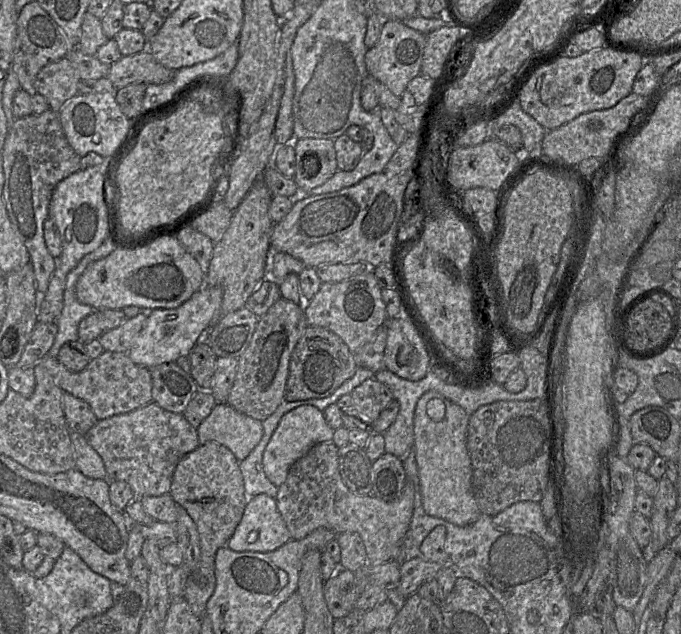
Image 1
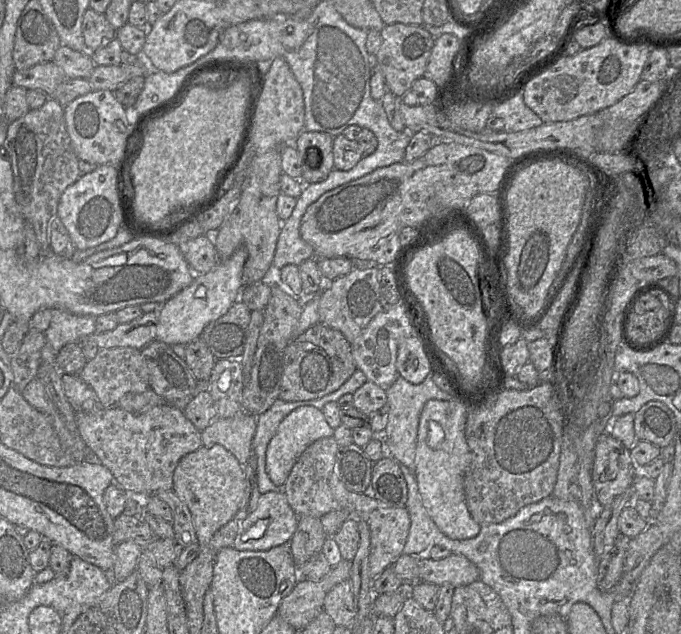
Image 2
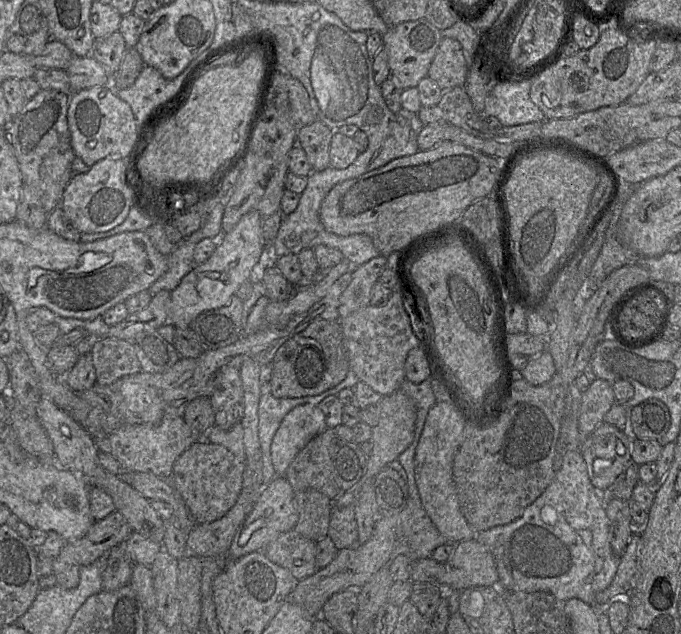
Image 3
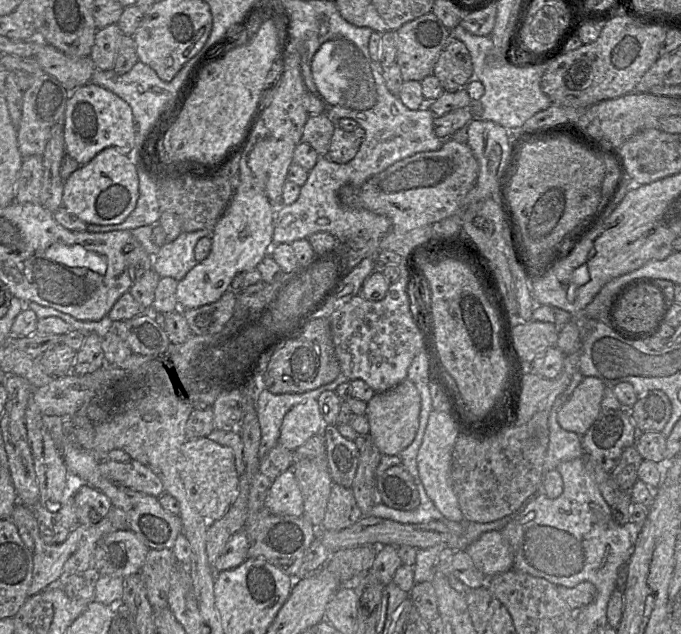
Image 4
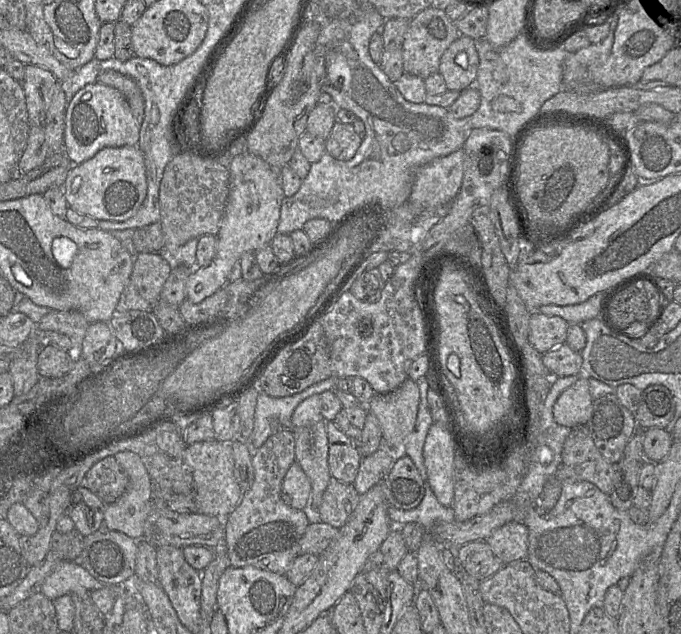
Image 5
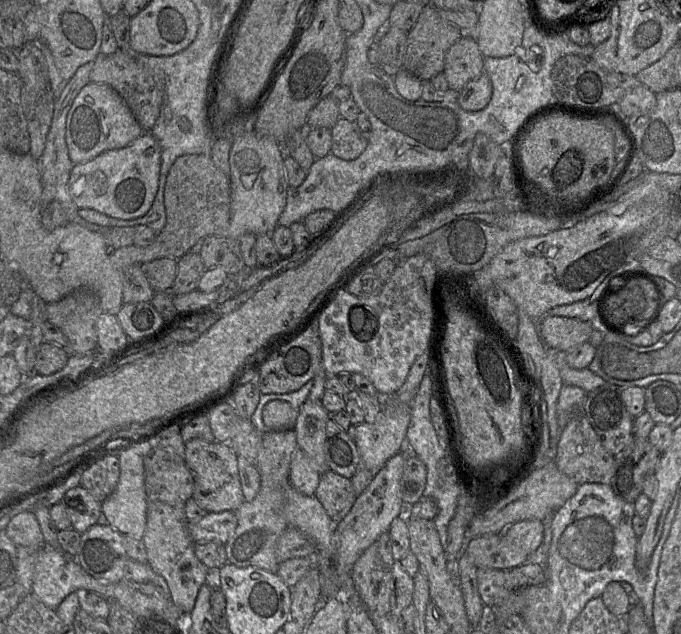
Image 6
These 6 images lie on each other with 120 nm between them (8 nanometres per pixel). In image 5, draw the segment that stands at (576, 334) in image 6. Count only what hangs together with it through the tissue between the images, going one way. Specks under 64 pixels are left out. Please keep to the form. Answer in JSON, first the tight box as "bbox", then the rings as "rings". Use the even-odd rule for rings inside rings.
{"bbox":[528,311,569,354],"rings":[[[539,311],[530,312],[528,340],[540,354],[544,354],[566,341],[569,323],[558,316],[546,316]]]}

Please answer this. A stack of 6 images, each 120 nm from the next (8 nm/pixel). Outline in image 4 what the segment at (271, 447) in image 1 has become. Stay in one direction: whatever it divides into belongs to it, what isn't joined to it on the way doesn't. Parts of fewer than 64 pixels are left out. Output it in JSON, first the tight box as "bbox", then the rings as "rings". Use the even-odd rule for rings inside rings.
{"bbox":[278,398,324,451],"rings":[[[310,398],[292,407],[284,416],[278,444],[295,451],[324,427],[318,399]]]}

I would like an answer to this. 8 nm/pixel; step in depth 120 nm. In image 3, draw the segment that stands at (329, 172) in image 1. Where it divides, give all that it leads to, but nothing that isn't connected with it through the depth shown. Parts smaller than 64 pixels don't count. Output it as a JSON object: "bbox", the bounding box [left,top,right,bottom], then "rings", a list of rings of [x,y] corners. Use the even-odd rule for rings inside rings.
{"bbox":[297,120,333,171],"rings":[[[319,120],[299,127],[297,141],[305,151],[313,171],[321,171],[330,166],[329,151],[333,133]]]}

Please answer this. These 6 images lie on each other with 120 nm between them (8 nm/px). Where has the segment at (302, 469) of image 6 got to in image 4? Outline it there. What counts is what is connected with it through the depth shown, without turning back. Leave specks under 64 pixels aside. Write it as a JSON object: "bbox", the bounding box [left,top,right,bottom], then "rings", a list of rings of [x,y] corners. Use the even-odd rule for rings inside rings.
{"bbox":[265,465,303,515],"rings":[[[293,465],[275,479],[267,492],[265,506],[276,515],[303,515],[303,497],[293,472]]]}

